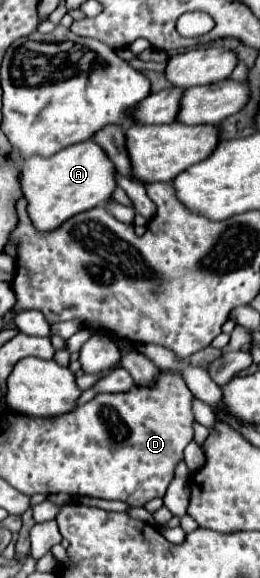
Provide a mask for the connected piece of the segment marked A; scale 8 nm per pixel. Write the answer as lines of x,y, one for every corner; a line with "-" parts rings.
85,140
73,144
71,148
63,148
55,156
29,156
21,164
21,186
23,196
29,200
29,216
41,232
51,232
63,224
63,220
105,204
113,190
115,182
115,166
109,156
95,144
93,140

